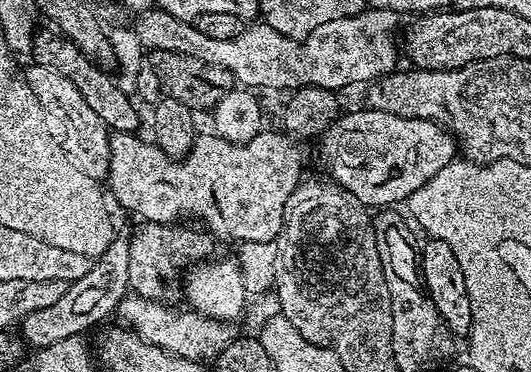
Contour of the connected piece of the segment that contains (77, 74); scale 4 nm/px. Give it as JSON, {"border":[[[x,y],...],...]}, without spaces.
{"border":[[[47,31],[41,36],[39,33],[33,39],[31,59],[42,66],[50,66],[54,74],[62,74],[62,78],[74,82],[74,87],[77,88],[78,94],[82,94],[82,98],[86,98],[90,110],[94,110],[94,114],[98,114],[98,118],[102,118],[102,122],[112,132],[136,132],[139,129],[140,116],[136,113],[135,106],[132,105],[133,97],[131,95],[128,97],[108,77],[109,73],[105,69],[97,68],[90,58],[86,58],[86,54],[82,54],[78,46],[74,46],[74,42],[70,42],[55,31]]]}

